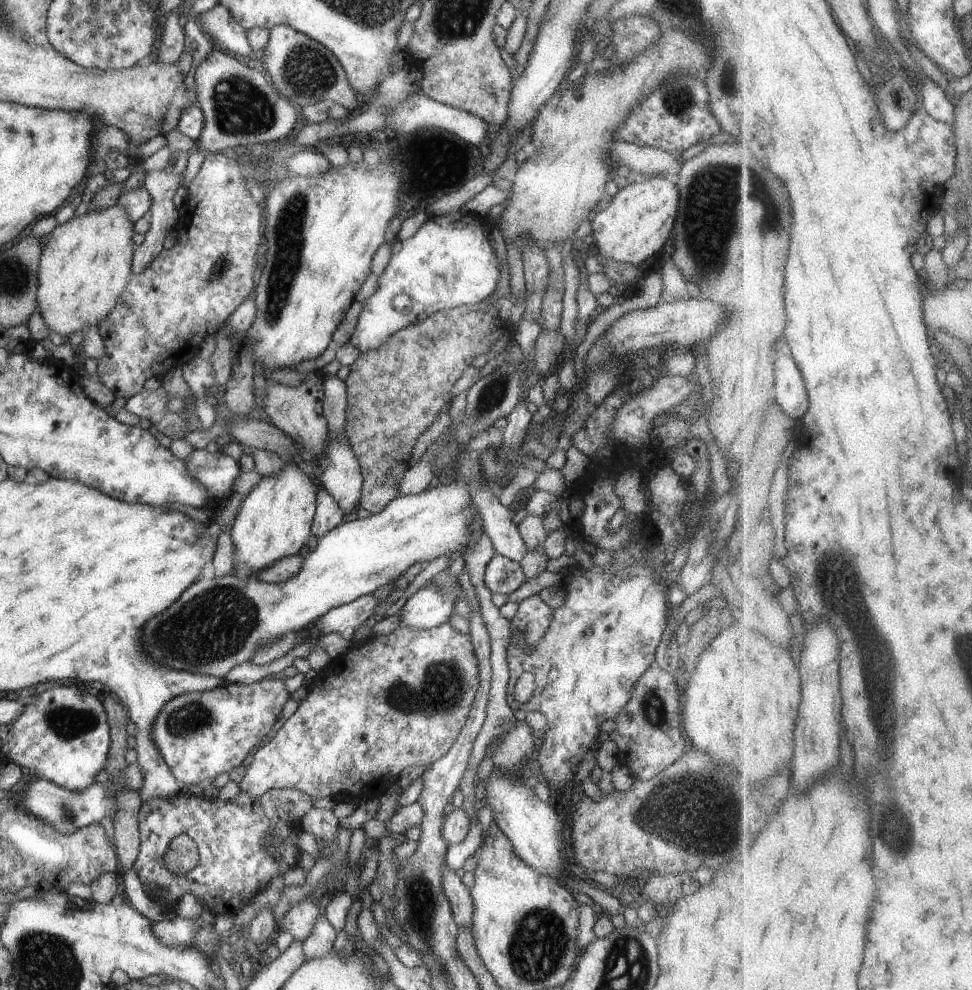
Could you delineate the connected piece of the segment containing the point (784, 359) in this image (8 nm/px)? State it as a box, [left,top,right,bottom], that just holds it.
[776,348,811,421]

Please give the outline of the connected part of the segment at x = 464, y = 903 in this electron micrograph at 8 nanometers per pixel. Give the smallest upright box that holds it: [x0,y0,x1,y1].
[442,863,474,934]

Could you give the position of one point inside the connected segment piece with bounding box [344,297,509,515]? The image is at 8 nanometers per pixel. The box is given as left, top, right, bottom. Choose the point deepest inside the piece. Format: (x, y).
(395, 393)

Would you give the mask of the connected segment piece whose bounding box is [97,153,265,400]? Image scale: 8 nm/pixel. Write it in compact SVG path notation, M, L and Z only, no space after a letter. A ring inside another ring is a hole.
M204 153L204 156L198 174L188 184L188 198L177 208L179 218L174 226L174 245L162 249L144 272L133 274L116 308L97 326L105 348L104 356L97 362L98 380L115 399L128 400L143 389L147 380L162 380L172 370L194 360L202 340L222 329L228 316L255 292L260 271L256 256L265 234L263 207L250 195L235 158L220 153Z

